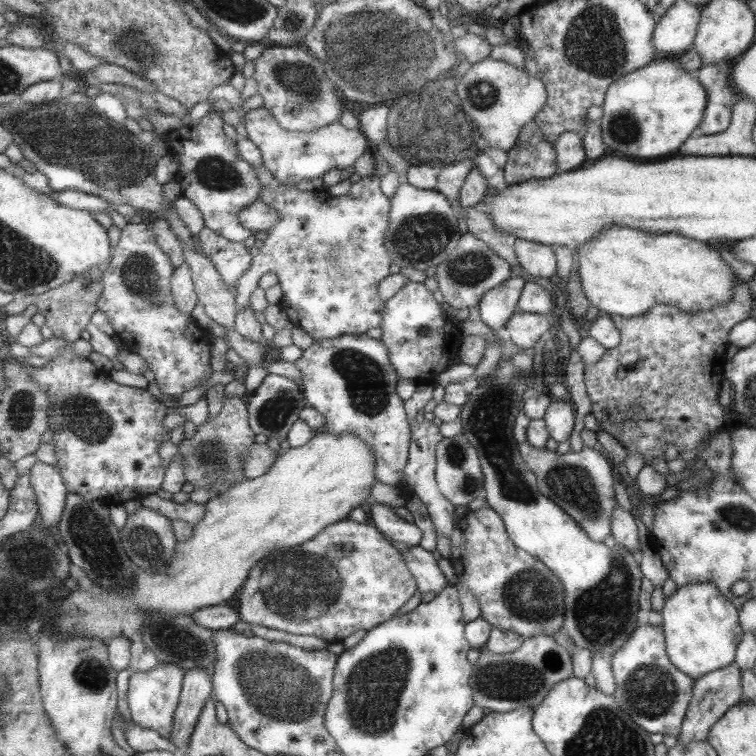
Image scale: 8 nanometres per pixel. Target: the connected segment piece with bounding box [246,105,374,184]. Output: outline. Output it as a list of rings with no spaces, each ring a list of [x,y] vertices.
[[[265,105],[250,111],[246,123],[249,138],[263,150],[265,166],[272,172],[275,181],[283,184],[323,179],[334,169],[355,166],[366,152],[374,150],[370,137],[362,129],[350,129],[337,123],[317,132],[290,131],[281,126]]]

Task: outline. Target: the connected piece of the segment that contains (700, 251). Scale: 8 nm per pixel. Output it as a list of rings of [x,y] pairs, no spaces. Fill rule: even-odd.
[[[614,225],[596,231],[590,241],[576,248],[579,252],[579,269],[583,291],[590,304],[598,308],[600,314],[626,318],[645,315],[658,304],[674,305],[682,312],[706,311],[714,305],[722,305],[732,299],[734,283],[744,281],[735,275],[720,256],[720,250],[675,232],[650,233],[632,227]]]

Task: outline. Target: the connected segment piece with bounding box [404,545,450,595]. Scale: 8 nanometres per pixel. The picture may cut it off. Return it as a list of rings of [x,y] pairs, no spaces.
[[[419,545],[404,551],[404,556],[417,576],[419,590],[424,594],[434,592],[437,595],[444,590],[444,587],[450,585],[438,565],[438,557],[434,551],[426,550]]]

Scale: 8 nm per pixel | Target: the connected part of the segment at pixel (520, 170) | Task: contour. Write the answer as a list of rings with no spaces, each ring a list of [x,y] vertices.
[[[534,121],[526,124],[519,133],[517,143],[507,151],[504,177],[508,185],[526,179],[556,175],[557,152]]]

